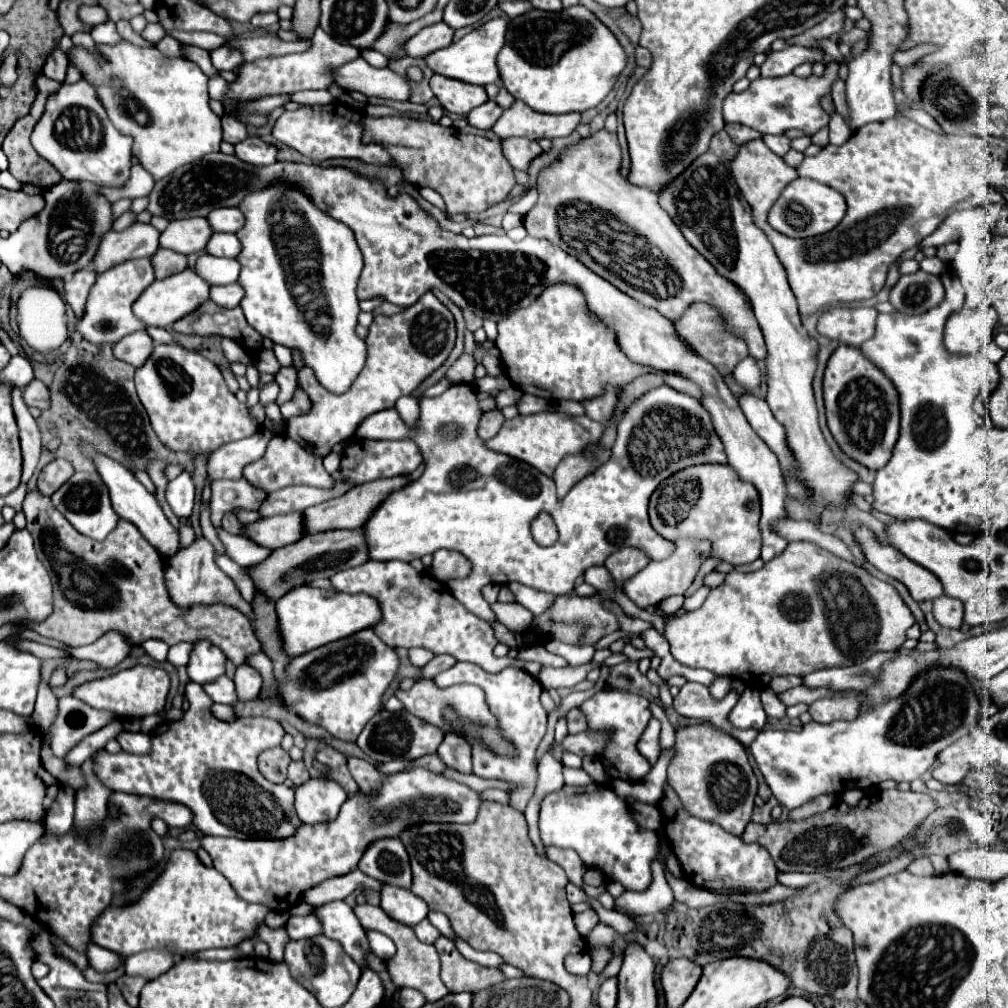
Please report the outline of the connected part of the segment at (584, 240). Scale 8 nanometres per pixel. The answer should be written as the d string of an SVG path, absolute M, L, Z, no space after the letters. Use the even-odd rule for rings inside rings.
M606 128L598 130L594 136L570 146L564 150L562 158L552 164L548 170L544 170L538 178L538 192L540 200L538 204L524 216L524 228L532 238L546 238L558 248L564 248L564 252L570 252L576 256L584 266L588 266L592 272L620 288L620 292L628 294L630 298L638 300L642 306L658 310L668 320L676 322L680 316L688 310L694 302L706 302L714 308L718 308L720 318L724 318L724 324L730 334L742 338L748 346L748 354L756 360L766 358L766 344L760 332L760 326L754 318L752 306L746 300L744 292L720 276L716 268L696 250L692 248L686 238L682 236L680 228L674 224L674 220L660 208L656 202L658 198L648 192L648 188L636 188L634 184L628 184L626 178L618 172L620 168L620 148L618 138L612 132L606 132Z

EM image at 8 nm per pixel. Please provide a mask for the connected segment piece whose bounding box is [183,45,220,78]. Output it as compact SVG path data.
M183 45L183 51L187 59L195 62L201 68L201 70L210 78L212 76L220 76L219 71L217 71L210 60L210 53L204 49L201 49L192 45Z

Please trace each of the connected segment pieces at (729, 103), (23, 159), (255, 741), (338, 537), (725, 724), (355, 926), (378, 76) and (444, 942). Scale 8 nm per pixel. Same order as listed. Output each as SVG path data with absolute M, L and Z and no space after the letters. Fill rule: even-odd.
M830 62L824 76L810 76L810 78L798 78L794 74L788 76L780 76L780 78L756 78L754 82L750 82L748 90L736 94L732 92L732 96L728 96L724 100L724 120L728 124L736 122L736 124L744 124L748 128L758 130L760 134L784 134L786 130L802 130L806 134L816 134L820 128L824 128L828 124L828 114L822 110L820 106L820 96L830 92L832 80L838 78L838 64Z
M40 74L40 76L36 78L36 86L38 86L38 96L36 96L36 100L34 100L34 104L32 104L32 112L28 112L28 116L24 116L24 120L20 120L20 122L14 124L12 132L6 136L6 140L4 140L4 144L2 144L2 150L4 150L4 154L6 154L8 162L10 162L10 174L12 174L16 180L20 180L22 184L34 184L34 186L38 186L38 188L46 188L46 190L48 190L48 188L52 188L54 184L60 182L60 174L52 168L52 164L48 164L48 160L44 160L42 156L38 156L38 152L36 152L36 150L32 148L32 144L30 144L30 134L32 134L36 122L40 120L40 116L44 114L46 98L48 98L52 92L56 92L56 90L60 88L60 84L54 82L54 80L50 80L50 78L46 78L44 74Z
M188 682L184 695L190 706L184 712L182 720L166 720L158 728L150 732L152 748L148 754L130 754L130 752L116 752L110 754L104 748L94 754L94 774L98 780L110 788L112 792L126 792L138 796L150 796L156 800L168 800L182 804L192 810L192 826L202 834L210 836L234 836L234 838L284 838L296 832L302 824L294 812L294 788L284 784L268 782L258 770L258 754L266 748L274 748L282 742L284 728L280 722L254 716L254 718L240 718L236 722L224 722L210 714L208 694L204 694L202 686L196 682Z
M364 528L326 530L326 532L304 536L296 544L288 544L284 548L274 550L270 554L270 558L266 558L262 564L258 564L254 568L248 568L248 572L250 572L250 576L252 576L258 590L262 590L270 598L278 600L290 588L310 584L316 578L330 578L332 574L336 574L340 570L360 566L368 560L370 560L370 556L368 556L368 544L366 544Z
M686 682L680 688L680 694L674 698L674 710L680 716L686 718L706 718L710 720L716 728L724 730L745 746L750 746L758 735L758 731L753 729L735 729L728 721L728 714L738 700L736 692L728 692L724 700L714 700L708 692L706 686L696 684L696 682Z
M336 900L316 908L314 914L320 916L320 922L324 922L324 934L330 940L340 942L344 952L352 960L356 960L360 968L368 968L366 958L372 950L370 950L366 930L358 922L354 910L344 900Z
M356 58L336 70L336 84L344 90L356 90L366 98L388 98L406 102L412 96L412 88L406 78L390 68L372 68L364 58Z
M440 936L436 950L442 962L442 982L450 992L478 992L480 988L498 984L504 976L496 968L484 968L476 962L466 960L450 938Z

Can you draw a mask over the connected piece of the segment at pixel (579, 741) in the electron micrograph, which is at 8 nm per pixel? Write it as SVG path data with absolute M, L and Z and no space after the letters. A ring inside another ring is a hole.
M580 732L576 736L566 736L562 742L552 742L548 750L552 752L552 756L556 756L556 760L560 760L564 752L574 752L578 756L596 756L602 752L606 740L608 734Z

